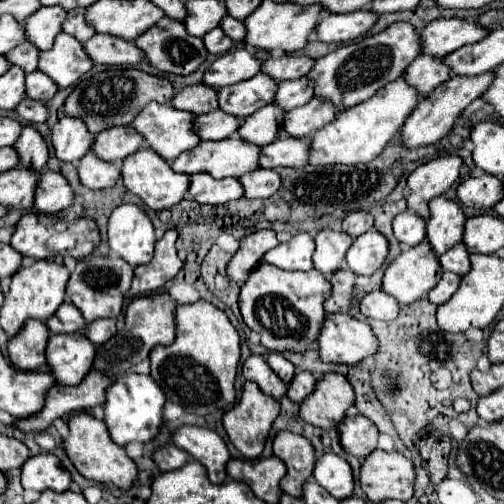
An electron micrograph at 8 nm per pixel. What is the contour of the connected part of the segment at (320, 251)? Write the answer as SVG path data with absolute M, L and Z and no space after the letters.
M327 228L319 230L315 236L313 266L329 278L331 272L339 270L339 266L343 264L345 252L351 244L353 244L353 238L347 232L335 232Z

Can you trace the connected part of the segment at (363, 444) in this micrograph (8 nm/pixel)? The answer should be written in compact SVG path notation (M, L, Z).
M353 416L345 418L339 426L339 436L341 436L341 446L353 454L355 458L363 460L371 450L377 448L377 426L367 418L367 416Z

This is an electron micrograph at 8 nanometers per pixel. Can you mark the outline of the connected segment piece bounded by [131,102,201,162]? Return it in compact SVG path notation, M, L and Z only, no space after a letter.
M151 102L131 124L155 152L167 162L175 160L181 152L195 148L201 138L191 124L191 112L171 108L171 104Z

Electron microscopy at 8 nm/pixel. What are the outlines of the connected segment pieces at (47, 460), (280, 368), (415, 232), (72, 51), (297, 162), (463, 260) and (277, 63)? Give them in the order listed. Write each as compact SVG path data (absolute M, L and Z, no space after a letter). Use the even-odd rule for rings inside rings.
M41 452L37 456L29 456L21 466L21 484L23 488L31 488L43 492L47 488L55 492L65 492L69 488L71 476L61 466L59 458L51 452Z
M271 352L267 358L269 366L275 370L275 374L283 380L283 382L291 382L291 378L295 376L295 366L279 352Z
M401 212L393 220L395 238L405 246L415 246L425 238L425 220L413 212Z
M65 32L55 38L51 50L39 54L39 70L53 78L59 88L73 86L91 68L93 60L87 56L83 44Z
M281 136L275 142L261 148L259 166L263 168L279 168L279 166L303 168L309 164L309 156L311 156L311 142L307 138Z
M459 242L451 250L447 250L445 254L441 254L439 256L439 264L441 264L443 270L455 272L459 276L467 274L471 270L471 262L469 262L469 252L467 252L465 244Z
M281 54L281 56L271 56L269 60L265 60L261 72L273 76L277 82L283 82L283 80L295 80L295 78L307 76L313 66L315 66L315 60L309 56Z

